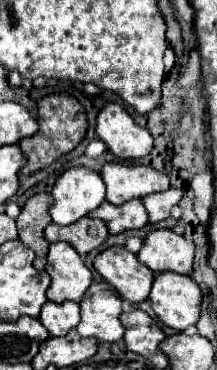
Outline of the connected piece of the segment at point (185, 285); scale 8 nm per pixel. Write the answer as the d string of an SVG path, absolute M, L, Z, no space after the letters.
M159 272L155 274L149 302L165 326L183 332L199 320L201 288L187 274Z

